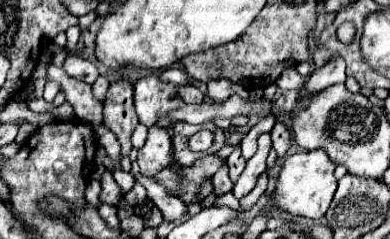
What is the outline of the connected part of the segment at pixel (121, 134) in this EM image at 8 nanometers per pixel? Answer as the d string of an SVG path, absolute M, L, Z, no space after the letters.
M118 81L110 85L104 101L104 125L108 125L114 131L122 145L120 159L128 157L132 149L130 133L138 125L138 117L132 103L132 85L128 81Z

